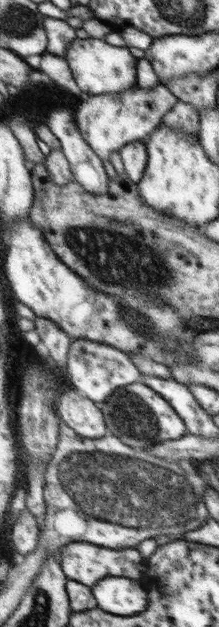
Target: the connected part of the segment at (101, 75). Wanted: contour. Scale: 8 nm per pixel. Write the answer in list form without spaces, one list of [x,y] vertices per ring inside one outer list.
[[[76,37],[68,46],[63,58],[68,63],[78,87],[86,96],[122,93],[137,85],[138,60],[130,53],[128,47],[110,45],[105,39],[99,40],[90,37],[80,39]]]

